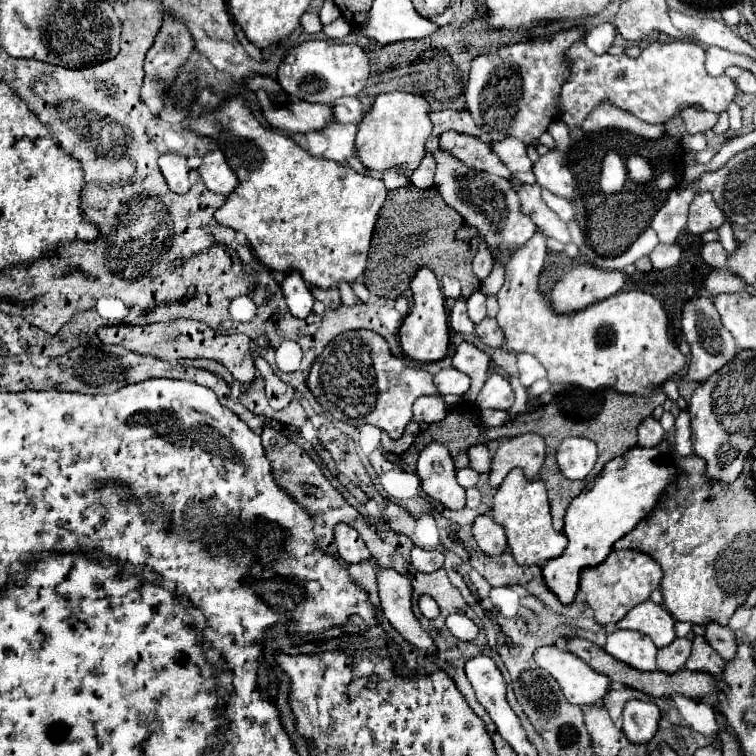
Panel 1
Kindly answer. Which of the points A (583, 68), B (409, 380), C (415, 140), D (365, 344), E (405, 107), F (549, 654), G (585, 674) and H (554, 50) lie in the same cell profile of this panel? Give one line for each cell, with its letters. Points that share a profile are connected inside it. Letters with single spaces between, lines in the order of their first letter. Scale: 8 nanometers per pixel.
A
B D
C E
F G
H

